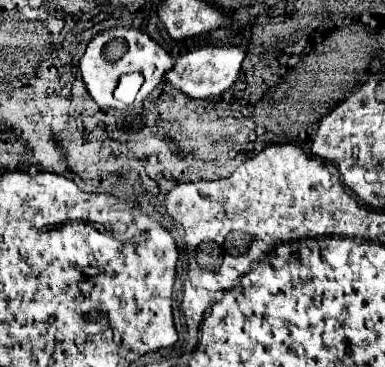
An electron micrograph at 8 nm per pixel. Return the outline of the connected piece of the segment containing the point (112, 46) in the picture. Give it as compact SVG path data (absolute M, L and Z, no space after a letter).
M125 27L105 31L105 33L97 35L95 39L91 39L85 55L79 61L79 69L81 69L87 93L101 109L113 107L113 89L115 89L121 73L131 73L131 71L147 73L147 79L155 79L155 85L149 83L147 87L155 89L157 83L163 81L163 75L165 75L165 71L169 71L169 67L173 67L173 59L169 57L169 53L163 47L159 47L143 31L125 29Z

